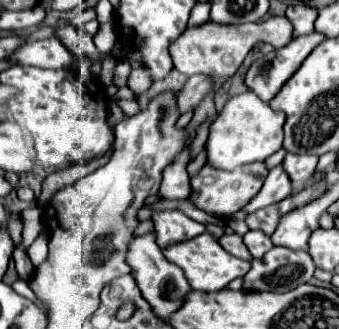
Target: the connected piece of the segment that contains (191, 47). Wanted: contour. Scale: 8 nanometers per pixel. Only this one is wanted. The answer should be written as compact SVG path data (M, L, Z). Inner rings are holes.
M273 17L263 23L239 23L239 25L221 25L221 23L207 21L197 27L187 27L169 45L169 53L175 69L181 71L183 75L205 73L217 79L227 79L239 69L245 55L253 49L257 41L271 43L275 49L279 49L291 41L291 31L293 27L289 25L289 21L285 21L285 17Z

